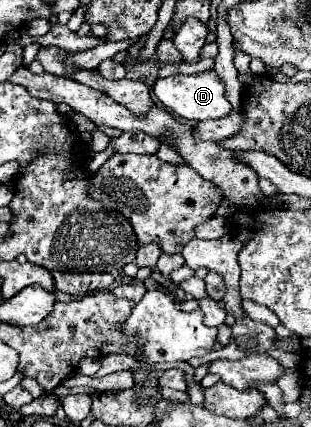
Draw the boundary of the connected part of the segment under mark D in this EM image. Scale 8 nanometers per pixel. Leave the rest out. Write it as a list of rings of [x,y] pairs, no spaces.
[[[213,70],[203,72],[203,74],[193,74],[193,76],[169,76],[169,78],[159,78],[153,86],[153,92],[157,96],[157,100],[173,110],[177,116],[189,118],[189,120],[209,120],[209,118],[223,118],[229,114],[231,104],[225,98],[225,86],[221,84],[221,80],[215,76]]]

